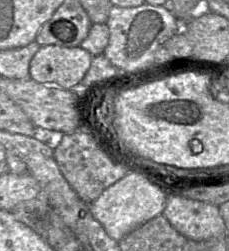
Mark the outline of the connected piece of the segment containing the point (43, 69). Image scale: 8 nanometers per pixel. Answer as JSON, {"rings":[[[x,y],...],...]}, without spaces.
{"rings":[[[41,46],[30,63],[31,79],[76,92],[93,56],[81,47]]]}

